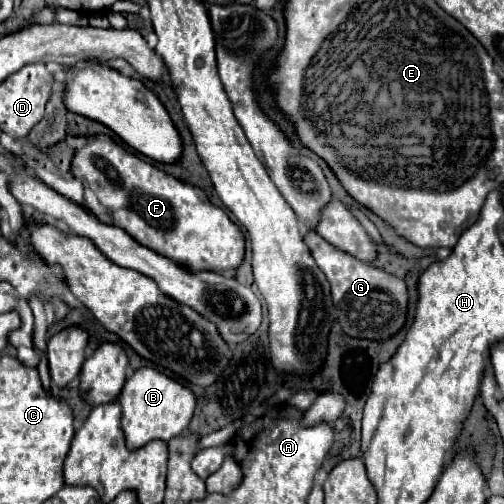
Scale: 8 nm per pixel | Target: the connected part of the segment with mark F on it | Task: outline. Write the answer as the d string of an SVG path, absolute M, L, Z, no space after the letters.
M89 137L87 145L73 159L73 175L85 187L87 209L101 223L125 229L137 243L191 273L229 271L243 263L245 237L223 209L211 205L199 187L181 183L137 155L131 155L111 137Z

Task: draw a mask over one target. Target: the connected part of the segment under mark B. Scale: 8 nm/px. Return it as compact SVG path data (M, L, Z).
M141 367L139 371L135 371L123 385L117 401L121 403L121 429L129 451L137 451L155 439L167 443L173 437L181 435L189 425L195 409L195 395L181 383L161 375L153 367Z

